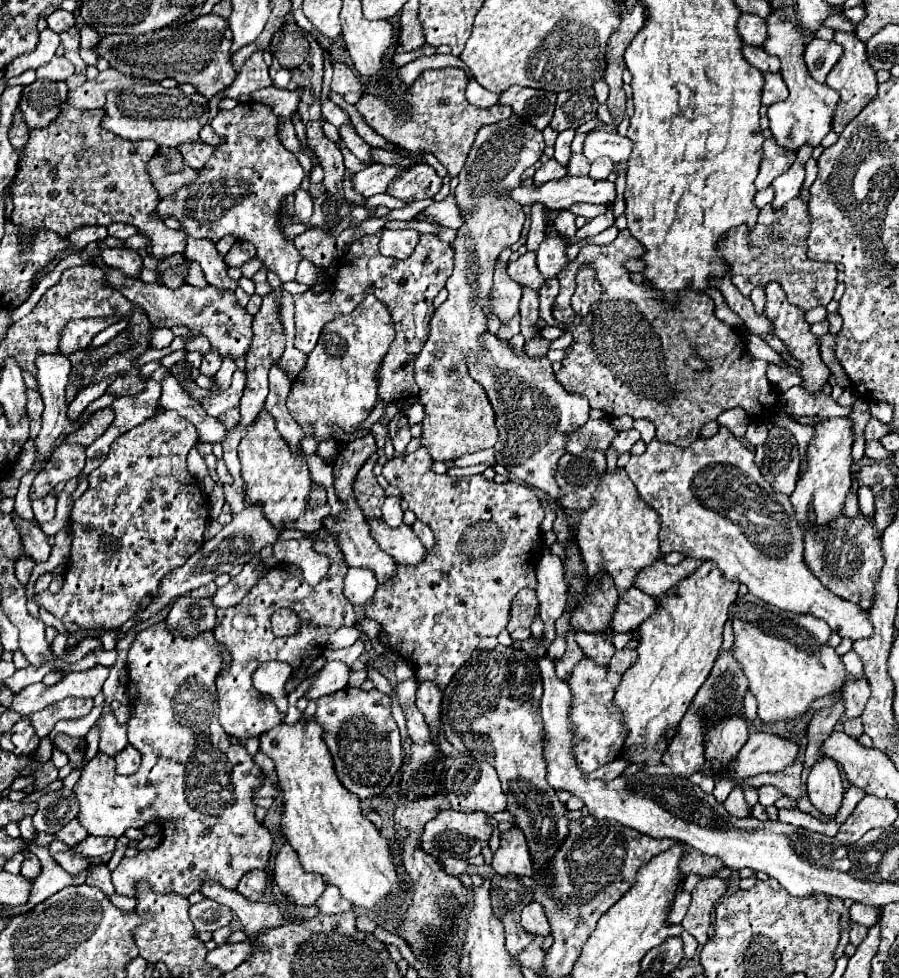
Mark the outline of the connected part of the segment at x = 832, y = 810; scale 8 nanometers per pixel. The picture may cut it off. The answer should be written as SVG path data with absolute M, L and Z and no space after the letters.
M824 757L812 767L806 781L806 791L810 803L818 809L818 813L822 813L828 821L836 819L844 799L844 785L834 759Z

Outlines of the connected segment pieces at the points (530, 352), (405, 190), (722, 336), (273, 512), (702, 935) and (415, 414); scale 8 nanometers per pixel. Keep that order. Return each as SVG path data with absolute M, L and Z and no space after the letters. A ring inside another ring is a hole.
M536 331L536 335L524 343L524 353L526 353L528 357L532 357L532 359L536 359L536 357L546 357L546 353L550 351L550 345L552 345L552 341L544 339L544 337L540 335L540 331Z
M418 163L404 175L400 175L388 187L388 193L406 203L412 203L426 197L434 197L440 189L442 189L442 177L436 173L436 169L426 163Z
M624 229L610 245L582 247L578 257L558 273L560 293L556 297L552 315L554 319L568 323L574 335L574 345L562 361L562 369L556 373L556 381L562 383L568 393L584 395L592 409L600 409L608 417L630 415L632 419L652 421L656 425L656 439L674 443L678 447L690 447L700 437L704 423L714 421L722 411L732 407L742 407L750 417L764 417L770 413L770 409L760 401L778 401L778 391L766 377L770 363L746 355L748 349L744 345L744 335L714 315L714 301L706 293L684 291L684 295L680 295L680 303L676 303L678 307L674 309L670 303L660 299L660 291L654 287L648 287L646 283L634 283L624 265L628 259L642 255L644 245L640 245L638 239L632 239L632 235ZM580 265L590 265L602 285L602 299L592 305L592 311L586 317L574 315L570 307L570 295L574 293L574 281ZM692 351L696 351L696 355L708 363L708 371L692 371L692 367L688 367L688 355L692 355Z
M260 413L256 421L250 425L248 433L244 435L238 455L242 461L242 479L246 483L244 493L252 505L260 505L264 517L278 529L284 531L284 519L298 519L306 511L308 491L312 487L310 471L304 459L298 459L296 453L290 451L286 439L276 431L276 423L268 413Z
M702 879L692 891L692 903L688 907L686 917L682 919L682 927L696 937L700 945L708 941L708 929L712 923L714 903L726 893L728 879Z
M416 397L416 401L410 405L410 409L408 409L408 421L410 421L410 425L414 425L414 423L420 423L422 419L424 419L424 405L422 405L422 401Z

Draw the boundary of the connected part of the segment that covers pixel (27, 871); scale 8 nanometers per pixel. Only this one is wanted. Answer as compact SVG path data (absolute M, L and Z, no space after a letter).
M26 853L26 855L28 855L28 857L26 857L24 863L22 863L22 875L24 875L26 879L34 881L34 879L40 875L42 867L40 867L40 861L38 861L36 855L32 855L32 853Z

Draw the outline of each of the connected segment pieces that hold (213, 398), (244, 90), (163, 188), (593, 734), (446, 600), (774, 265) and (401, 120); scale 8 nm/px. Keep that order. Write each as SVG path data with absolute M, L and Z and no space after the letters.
M236 371L232 377L232 385L226 391L216 391L216 387L210 389L210 397L202 401L204 409L212 417L220 417L222 413L230 409L240 407L240 395L244 395L244 383L246 383L246 373Z
M268 49L256 51L240 69L240 73L236 75L234 83L230 85L230 89L224 93L226 97L238 99L240 95L250 95L258 89L270 87L272 79L268 75L268 65L264 62L264 52Z
M154 157L148 163L148 171L152 177L152 183L158 191L158 195L164 199L166 195L174 195L176 191L180 191L180 187L192 183L194 179L198 179L198 171L184 165L184 169L180 173L170 173L164 169L166 167L166 159L164 157Z
M622 649L616 651L612 661L606 667L596 665L594 661L590 661L588 657L584 657L572 671L570 675L570 689L572 689L572 719L574 719L574 727L576 727L576 761L578 767L584 773L596 771L602 765L614 761L616 757L620 757L622 751L622 743L624 743L624 733L622 733L622 725L620 725L620 715L612 705L612 697L614 697L614 689L618 687L622 673L636 661L636 651L634 649Z
M420 447L414 453L390 459L382 469L388 483L404 493L404 499L416 517L434 531L436 547L428 550L426 561L416 567L398 565L396 577L378 585L374 603L366 607L366 615L382 625L380 639L414 665L418 681L434 681L444 689L452 675L470 659L482 637L496 637L506 629L514 595L524 587L536 587L534 569L544 549L540 533L544 507L536 493L518 481L496 483L484 475L438 475L432 471L432 465L434 459L430 457L430 451Z
M796 197L778 211L774 211L770 205L761 209L754 231L743 224L742 227L734 227L732 231L724 233L724 237L720 239L720 255L730 265L736 287L740 287L740 291L748 297L756 285L768 285L768 281L778 279L788 295L788 301L796 303L800 309L808 311L818 305L826 307L832 301L838 271L834 263L808 259L806 255L808 227L810 227L808 205L800 197Z
M430 69L418 75L418 79L412 83L408 93L404 95L406 111L390 111L390 103L384 103L382 99L366 99L362 97L356 103L356 109L366 117L368 125L380 133L386 141L396 143L412 153L430 151L436 155L436 159L448 169L450 177L456 177L464 165L464 159L474 143L476 131L482 125L502 121L510 117L512 107L508 105L492 105L488 109L480 109L466 99L466 85L468 75L464 69Z

